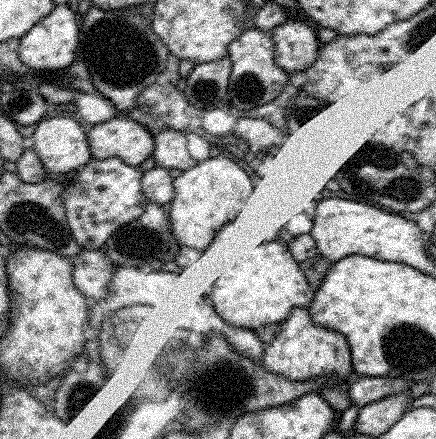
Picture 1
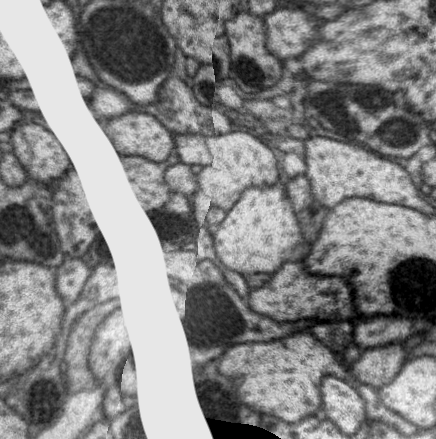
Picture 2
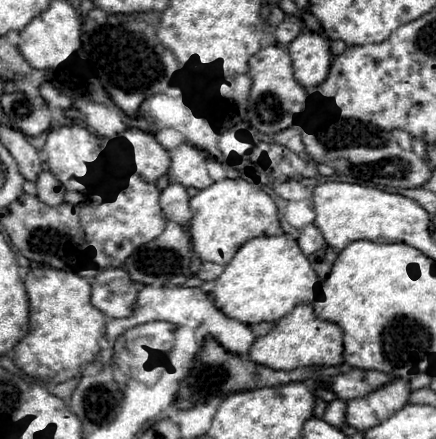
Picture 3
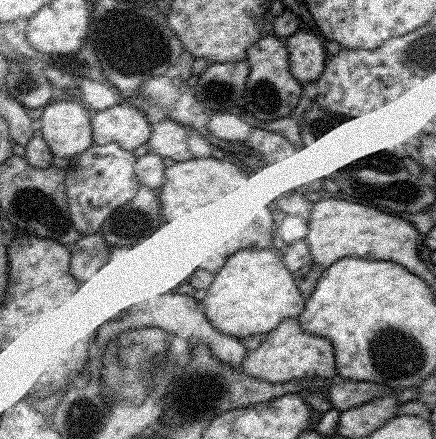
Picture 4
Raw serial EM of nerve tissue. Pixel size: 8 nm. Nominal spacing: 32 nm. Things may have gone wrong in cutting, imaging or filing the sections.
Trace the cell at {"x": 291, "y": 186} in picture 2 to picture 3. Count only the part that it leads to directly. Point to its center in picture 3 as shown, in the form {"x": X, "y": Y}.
{"x": 310, "y": 240}

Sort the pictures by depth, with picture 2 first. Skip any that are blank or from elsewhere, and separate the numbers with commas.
2, 1, 4, 3

